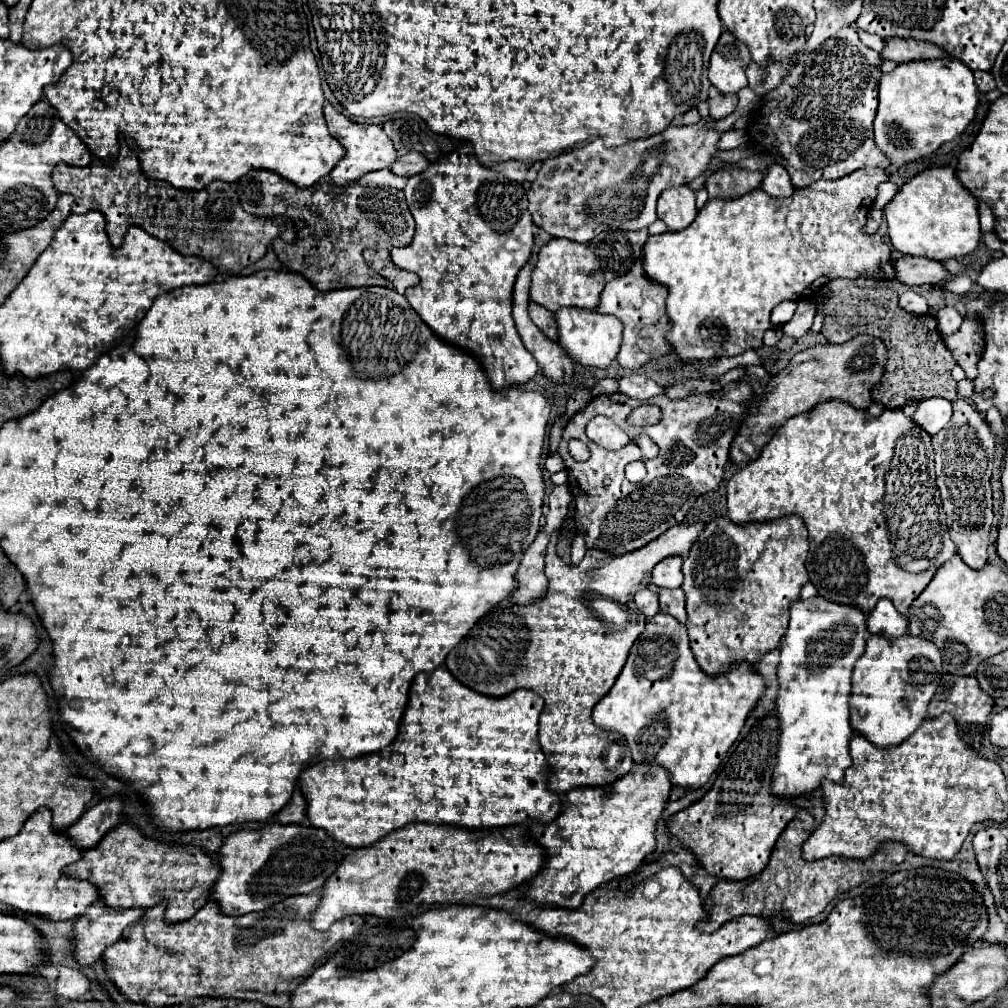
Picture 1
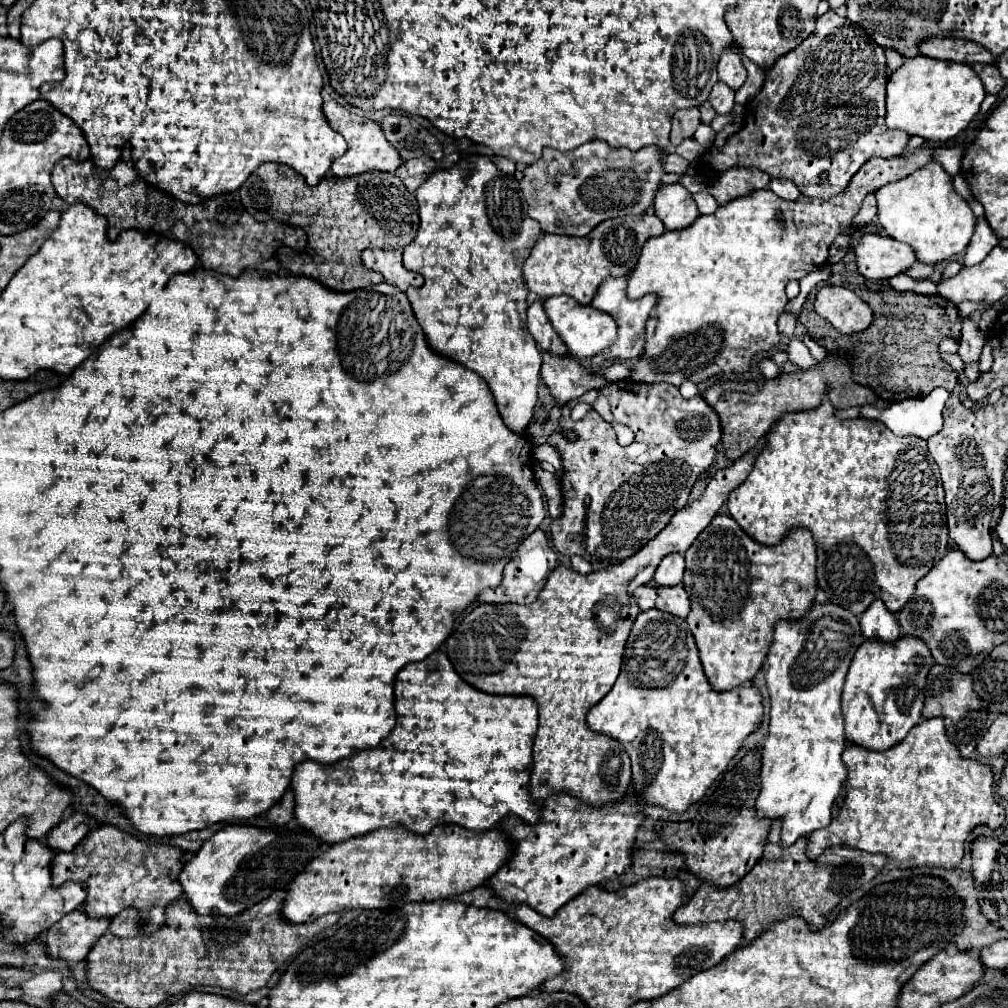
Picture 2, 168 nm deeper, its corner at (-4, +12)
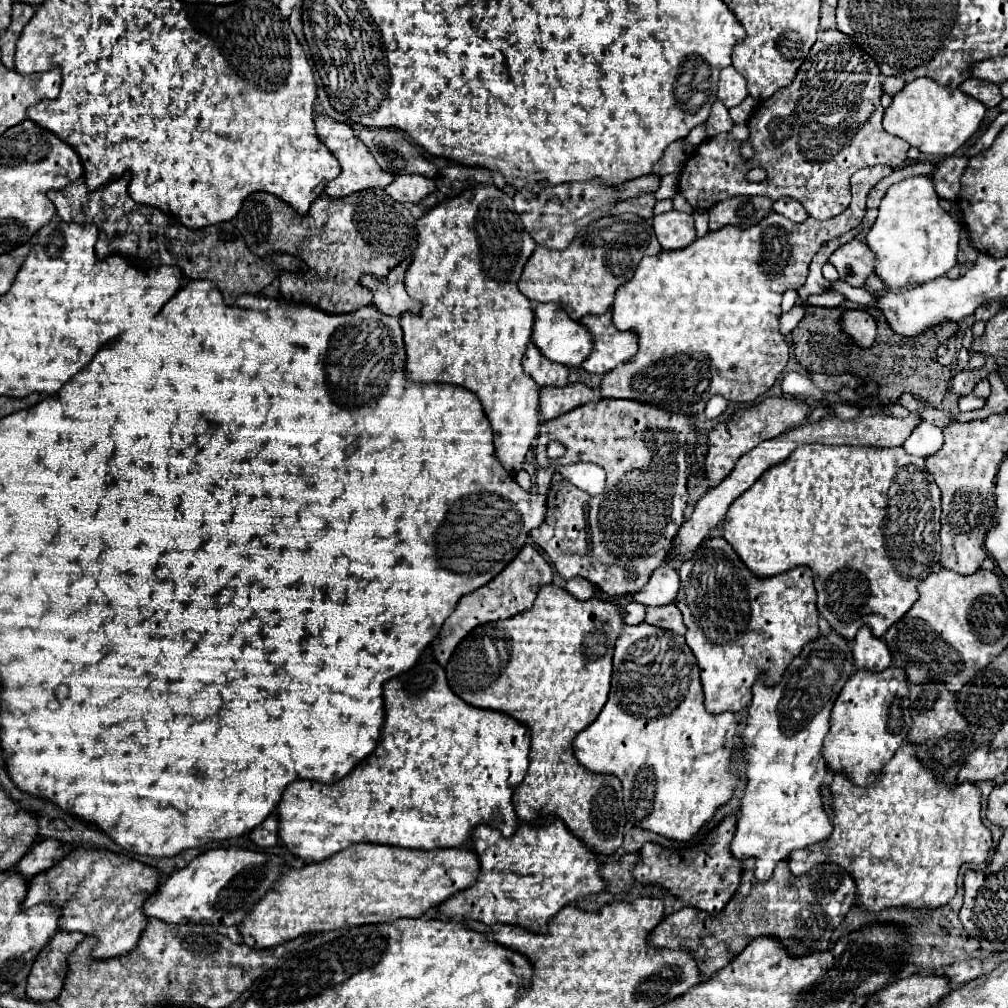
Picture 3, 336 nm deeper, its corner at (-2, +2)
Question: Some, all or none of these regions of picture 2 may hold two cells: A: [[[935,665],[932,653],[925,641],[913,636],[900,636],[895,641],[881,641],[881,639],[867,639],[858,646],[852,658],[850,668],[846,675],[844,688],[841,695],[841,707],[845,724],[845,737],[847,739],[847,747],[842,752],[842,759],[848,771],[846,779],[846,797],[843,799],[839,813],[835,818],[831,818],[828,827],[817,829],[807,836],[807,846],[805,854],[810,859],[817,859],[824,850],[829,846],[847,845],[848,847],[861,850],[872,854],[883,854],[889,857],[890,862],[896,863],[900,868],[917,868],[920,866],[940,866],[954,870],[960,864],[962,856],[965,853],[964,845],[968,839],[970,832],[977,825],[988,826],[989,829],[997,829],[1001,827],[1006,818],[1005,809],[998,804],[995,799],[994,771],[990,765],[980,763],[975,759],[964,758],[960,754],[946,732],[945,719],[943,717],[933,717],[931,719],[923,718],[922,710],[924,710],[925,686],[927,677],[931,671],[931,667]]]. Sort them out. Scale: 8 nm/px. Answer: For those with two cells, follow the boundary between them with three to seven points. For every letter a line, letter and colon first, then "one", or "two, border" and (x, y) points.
A: two, border (923, 719), (900, 742), (896, 742), (883, 750), (866, 748), (851, 741), (848, 743)

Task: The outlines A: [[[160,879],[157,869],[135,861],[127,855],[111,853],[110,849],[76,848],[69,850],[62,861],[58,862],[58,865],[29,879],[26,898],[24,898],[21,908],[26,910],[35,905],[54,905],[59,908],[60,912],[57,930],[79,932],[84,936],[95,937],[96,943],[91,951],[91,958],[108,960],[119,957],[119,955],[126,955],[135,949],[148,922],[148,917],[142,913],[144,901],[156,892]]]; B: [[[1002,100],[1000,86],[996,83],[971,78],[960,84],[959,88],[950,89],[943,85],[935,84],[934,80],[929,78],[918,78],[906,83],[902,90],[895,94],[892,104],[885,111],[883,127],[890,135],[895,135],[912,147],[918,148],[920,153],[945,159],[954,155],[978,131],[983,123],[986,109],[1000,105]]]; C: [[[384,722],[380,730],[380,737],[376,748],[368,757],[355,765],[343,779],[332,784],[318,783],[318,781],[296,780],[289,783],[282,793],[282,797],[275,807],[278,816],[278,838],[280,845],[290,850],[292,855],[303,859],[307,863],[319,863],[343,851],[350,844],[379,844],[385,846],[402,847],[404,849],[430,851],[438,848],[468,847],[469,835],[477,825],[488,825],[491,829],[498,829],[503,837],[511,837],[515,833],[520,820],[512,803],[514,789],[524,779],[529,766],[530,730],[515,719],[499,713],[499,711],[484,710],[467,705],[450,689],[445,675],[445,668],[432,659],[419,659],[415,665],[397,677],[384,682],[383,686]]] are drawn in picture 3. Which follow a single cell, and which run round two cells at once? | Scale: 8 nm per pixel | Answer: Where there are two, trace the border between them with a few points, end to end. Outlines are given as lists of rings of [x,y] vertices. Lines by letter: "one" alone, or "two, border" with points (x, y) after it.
A: one
B: two, border (959, 87), (962, 91), (976, 98), (986, 108)
C: one

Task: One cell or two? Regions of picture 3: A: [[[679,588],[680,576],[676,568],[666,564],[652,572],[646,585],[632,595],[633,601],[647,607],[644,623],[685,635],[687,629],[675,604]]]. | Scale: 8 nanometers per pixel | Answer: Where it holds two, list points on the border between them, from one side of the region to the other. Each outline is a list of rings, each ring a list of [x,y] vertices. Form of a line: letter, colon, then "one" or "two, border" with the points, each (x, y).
A: two, border (674, 603), (669, 602), (661, 606), (647, 607)

